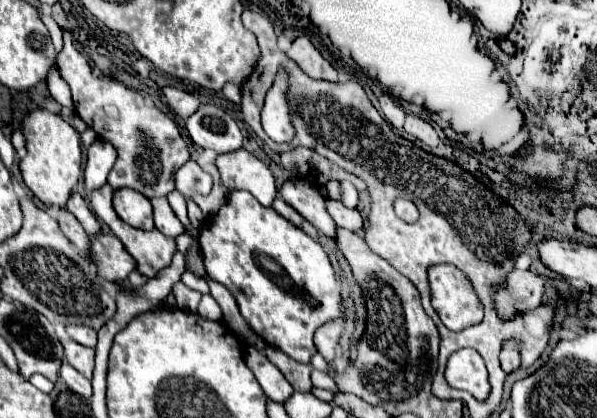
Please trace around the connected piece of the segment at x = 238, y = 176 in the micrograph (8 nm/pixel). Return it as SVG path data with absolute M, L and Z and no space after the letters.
M246 150L220 154L216 158L216 166L222 176L222 184L228 190L246 190L250 192L262 206L270 206L278 194L274 176L270 168L254 158Z

